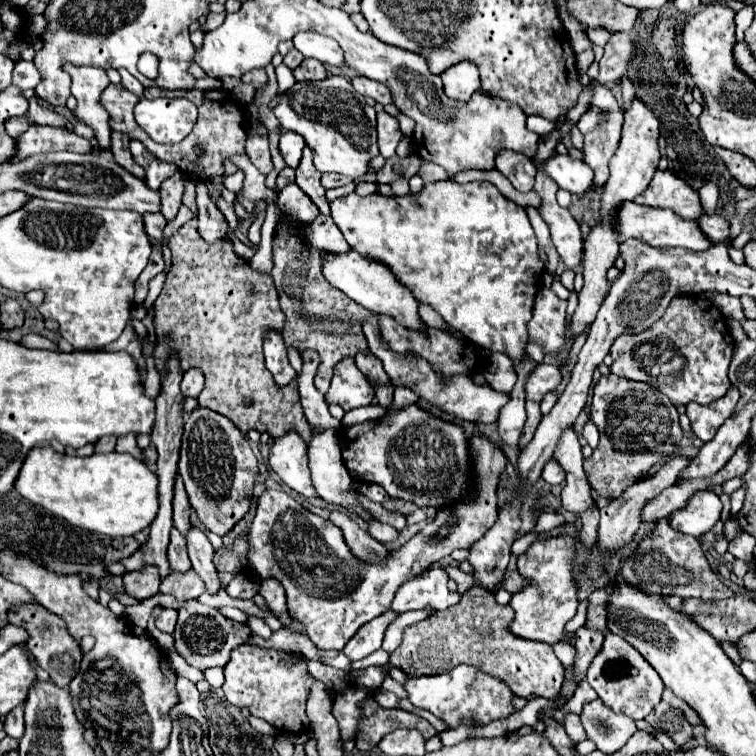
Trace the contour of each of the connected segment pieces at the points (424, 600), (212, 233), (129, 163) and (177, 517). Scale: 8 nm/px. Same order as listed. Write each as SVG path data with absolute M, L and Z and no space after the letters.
M427 568L425 572L419 572L417 576L411 576L407 584L403 584L397 590L397 596L393 598L391 608L395 612L407 612L407 610L421 610L425 606L433 606L437 610L445 610L459 602L459 594L451 596L447 588L449 576L441 568Z
M203 182L197 184L197 208L199 208L199 234L205 242L213 244L225 236L229 224L221 210L211 202Z
M111 132L111 150L115 154L117 164L121 164L123 168L127 168L131 174L135 174L137 178L143 178L145 172L141 166L135 164L131 152L129 152L129 136L121 136L119 132Z
M177 474L177 478L175 478L175 496L173 496L173 526L183 536L189 530L189 514L191 514L191 506L187 502L187 492L183 488L181 476Z

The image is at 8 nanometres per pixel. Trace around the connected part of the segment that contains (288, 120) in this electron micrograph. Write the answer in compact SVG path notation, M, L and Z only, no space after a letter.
M329 76L317 82L295 82L295 86L279 96L277 106L271 108L283 130L297 132L305 138L307 146L313 150L313 162L319 172L337 172L351 176L359 182L367 172L367 162L379 154L377 148L377 130L375 130L375 108L371 108L363 96L353 92L353 86L343 76Z

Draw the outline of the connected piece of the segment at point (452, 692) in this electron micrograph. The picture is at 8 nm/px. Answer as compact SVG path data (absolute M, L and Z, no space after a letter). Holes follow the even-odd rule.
M461 664L453 670L449 670L445 674L437 674L437 676L409 676L407 674L403 688L413 706L429 710L431 714L441 718L449 728L457 728L463 722L473 722L475 728L481 728L495 720L507 718L517 710L513 706L515 694L503 680L497 680L497 676L489 676L467 664ZM467 670L473 670L473 676L477 680L471 680L471 672L467 672Z

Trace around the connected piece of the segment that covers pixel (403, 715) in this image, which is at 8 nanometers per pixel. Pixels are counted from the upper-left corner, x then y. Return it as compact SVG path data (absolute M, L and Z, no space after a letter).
M373 698L363 704L363 720L359 724L359 734L355 740L355 748L361 752L373 750L383 736L397 728L415 728L419 726L419 716L409 714L405 710L387 710L381 708Z

